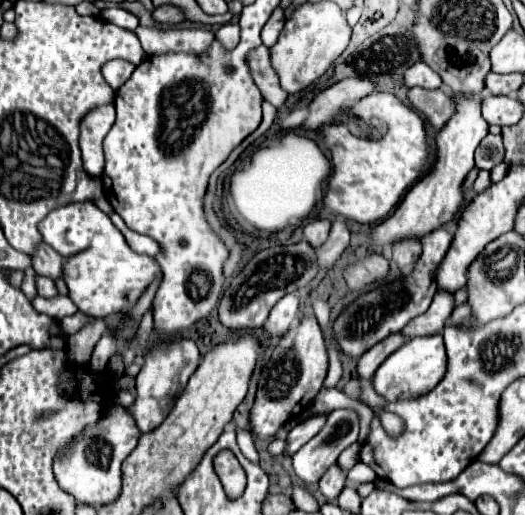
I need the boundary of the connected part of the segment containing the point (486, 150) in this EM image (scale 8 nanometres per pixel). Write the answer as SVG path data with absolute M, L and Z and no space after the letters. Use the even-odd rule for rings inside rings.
M486 135L476 149L476 167L490 171L494 165L502 163L504 159L504 145L502 135Z

